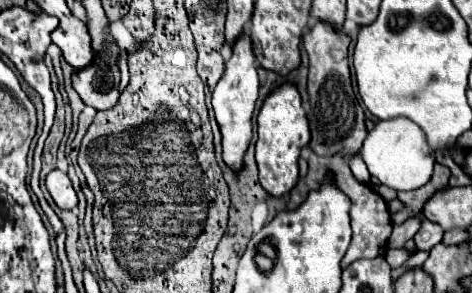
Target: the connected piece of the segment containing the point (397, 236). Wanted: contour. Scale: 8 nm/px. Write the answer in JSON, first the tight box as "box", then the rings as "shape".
{"box":[389,217,421,249],"shape":[[[411,217],[407,219],[403,225],[397,225],[393,227],[393,233],[391,233],[391,239],[389,239],[389,247],[391,249],[401,249],[409,239],[413,239],[413,235],[419,231],[421,227],[421,217]]]}

